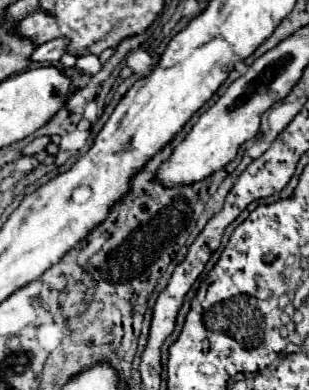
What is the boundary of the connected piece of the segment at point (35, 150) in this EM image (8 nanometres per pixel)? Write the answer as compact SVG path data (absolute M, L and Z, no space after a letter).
M39 136L39 138L35 138L33 142L29 142L29 144L23 148L21 156L27 156L27 158L31 158L31 156L39 154L41 150L45 150L45 146L47 146L49 142L51 142L51 138L49 138L49 136Z

